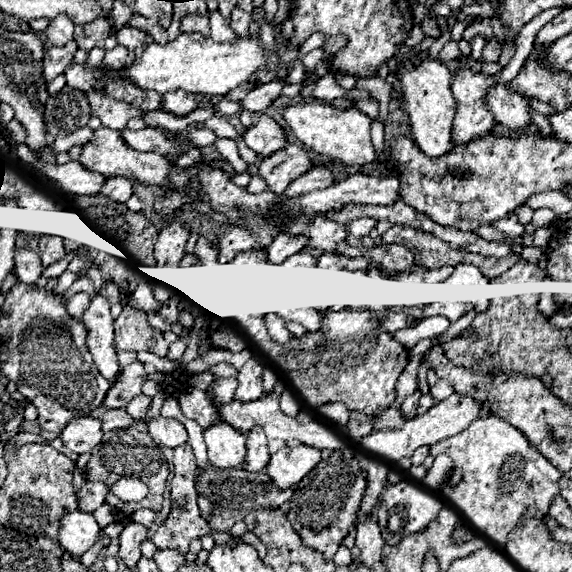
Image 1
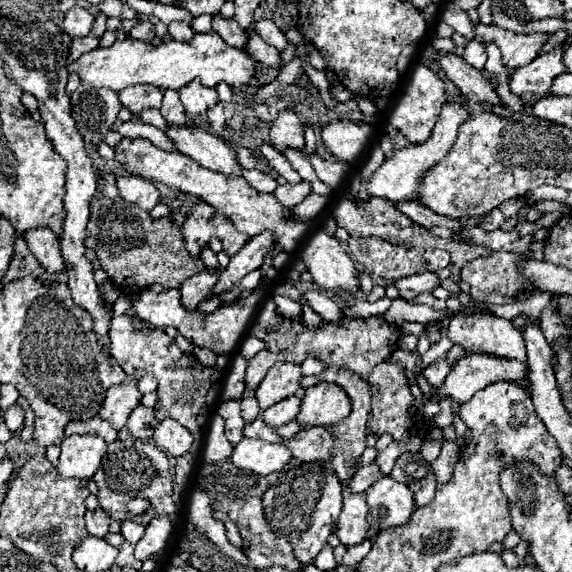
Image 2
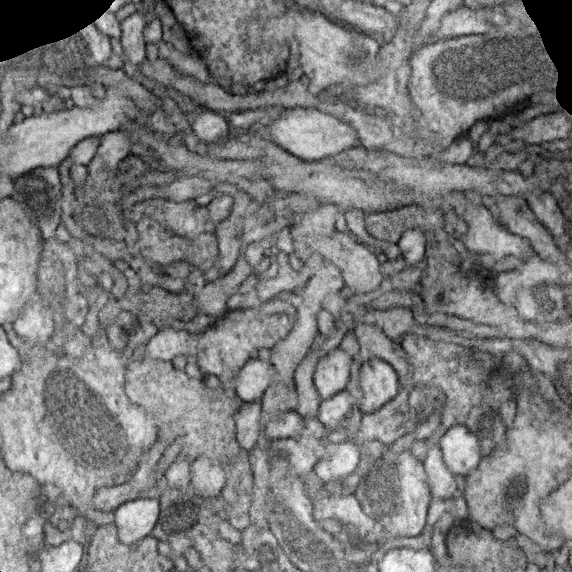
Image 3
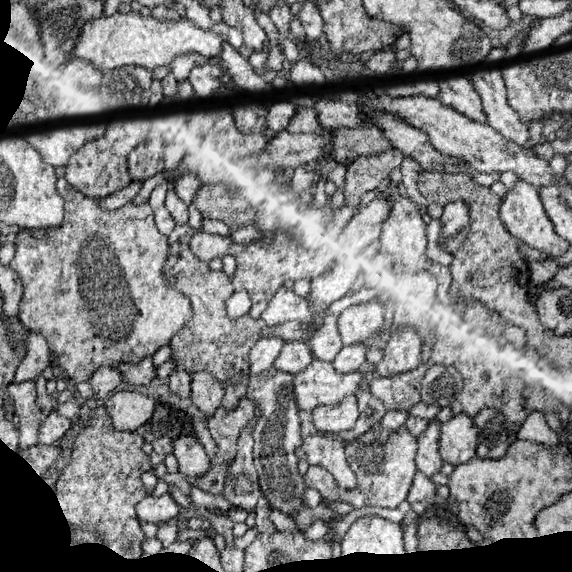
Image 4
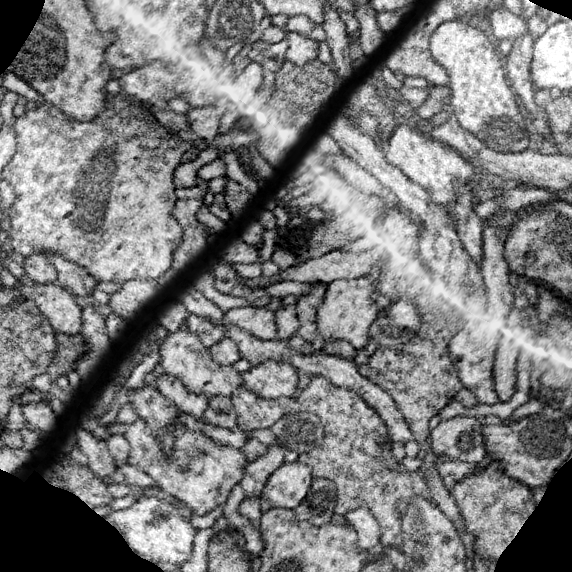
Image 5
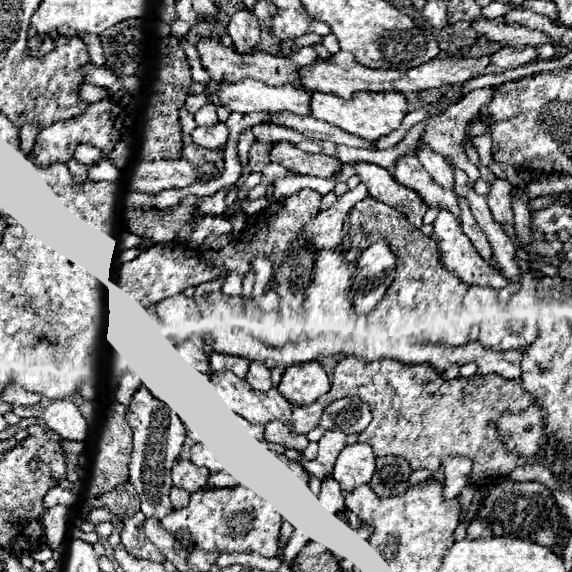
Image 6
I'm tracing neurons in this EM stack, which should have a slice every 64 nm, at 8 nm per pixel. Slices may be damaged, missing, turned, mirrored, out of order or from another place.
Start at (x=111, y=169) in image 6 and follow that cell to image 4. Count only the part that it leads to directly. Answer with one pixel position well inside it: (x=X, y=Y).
(x=100, y=168)

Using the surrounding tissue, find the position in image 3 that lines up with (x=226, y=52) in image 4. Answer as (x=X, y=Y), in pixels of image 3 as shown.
(x=122, y=123)

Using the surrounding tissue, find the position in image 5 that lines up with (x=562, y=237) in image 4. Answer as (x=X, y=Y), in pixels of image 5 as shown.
(x=494, y=396)

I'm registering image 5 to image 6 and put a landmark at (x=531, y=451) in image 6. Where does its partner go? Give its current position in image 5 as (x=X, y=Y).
(x=432, y=553)

